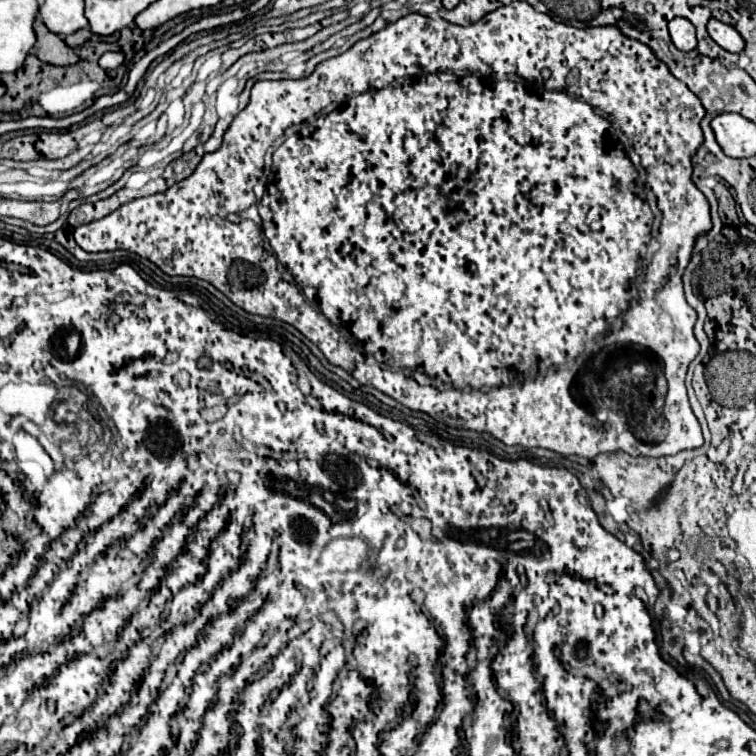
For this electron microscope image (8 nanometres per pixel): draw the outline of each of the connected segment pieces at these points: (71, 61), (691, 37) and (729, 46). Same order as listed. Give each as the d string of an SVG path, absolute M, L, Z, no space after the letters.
M37 17L35 25L33 25L35 33L37 33L37 41L33 45L33 53L37 59L49 63L49 65L75 65L79 61L79 57L75 55L75 51L55 33L51 33L43 21Z
M675 17L673 21L669 21L669 35L679 51L693 51L697 47L695 27L683 17Z
M711 19L711 21L707 23L707 31L709 31L711 39L713 39L719 47L727 49L729 53L741 53L743 47L745 47L743 37L741 37L731 25L727 25L727 23L721 23L721 21L717 21L717 19Z

